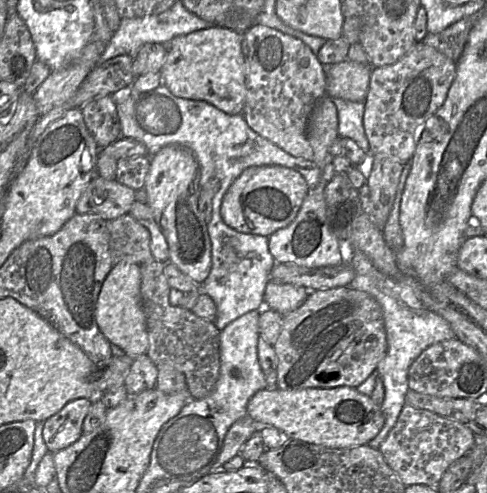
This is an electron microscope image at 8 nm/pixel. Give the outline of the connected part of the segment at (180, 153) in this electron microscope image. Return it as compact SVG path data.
M168 145L150 158L143 189L147 195L146 204L153 211L168 244L169 263L202 286L212 268L212 244L208 225L198 208L200 178L200 166L195 155L184 147Z

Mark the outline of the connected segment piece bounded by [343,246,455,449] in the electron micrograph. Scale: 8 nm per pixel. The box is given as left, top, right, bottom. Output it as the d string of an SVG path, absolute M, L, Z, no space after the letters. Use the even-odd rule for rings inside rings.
M351 246L351 249L348 250L348 253L349 253L349 261L348 261L348 263L355 270L355 278L351 281L351 283L348 286L343 286L343 287L350 287L352 289L364 291L364 292L368 293L369 295L371 295L380 304L381 308L382 308L382 311L383 311L383 316L384 316L384 326L385 326L386 337L387 337L387 353L386 353L386 356L379 362L378 367L377 367L377 371L374 372L373 374L371 374L360 386L357 387L357 390L361 394L364 394L364 395L367 395L367 396L371 396L371 394L372 394L372 392L373 392L373 390L375 388L377 376L380 376L382 378L382 380L383 380L385 395L384 395L383 404L381 406L381 410L382 410L383 416L385 418L384 425L383 425L382 429L380 430L380 432L377 434L377 436L374 439L372 439L368 444L365 444L365 445L369 446L370 448L378 449L379 446L381 445L381 443L386 439L386 437L389 434L390 430L396 424L397 419L398 419L398 417L399 417L399 415L401 413L401 410L403 409L404 405L406 405L405 396L406 396L406 393L407 393L407 391L409 389L409 386L408 386L408 370L409 370L411 364L418 358L418 356L426 348L428 348L429 346L431 346L433 344L436 344L438 342L442 342L444 340L452 339L452 338L455 337L455 334L454 334L453 330L451 329L449 323L444 318L442 318L440 315L438 315L434 311L430 310L427 306L425 306L425 304L418 297L418 291L420 291L424 287L414 277L401 277L399 279L390 278L390 277L384 275L383 273L381 273L373 265L371 260L363 252L361 252L361 251L359 251L357 249L353 249L352 246Z

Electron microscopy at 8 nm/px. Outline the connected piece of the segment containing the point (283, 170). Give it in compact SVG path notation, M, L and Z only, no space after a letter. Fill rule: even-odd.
M280 165L253 166L244 170L227 190L221 216L239 232L269 237L294 221L309 190L305 178L295 169Z

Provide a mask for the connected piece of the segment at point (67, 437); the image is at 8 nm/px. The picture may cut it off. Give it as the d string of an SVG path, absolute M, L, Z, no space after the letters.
M75 399L45 421L43 439L50 453L67 448L82 436L83 422L92 404L90 399Z

